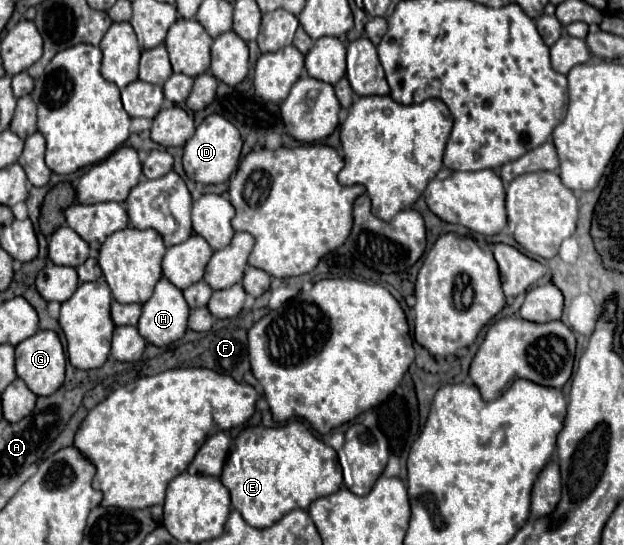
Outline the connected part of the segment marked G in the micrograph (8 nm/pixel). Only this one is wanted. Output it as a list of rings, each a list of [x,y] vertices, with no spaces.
[[[38,331],[16,345],[16,373],[36,395],[52,395],[64,381],[66,357],[54,331]]]

